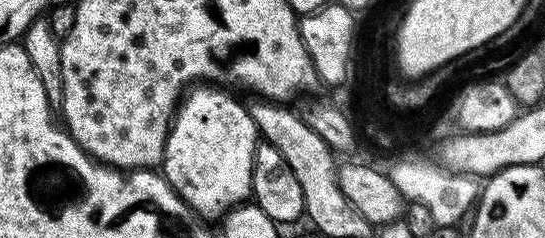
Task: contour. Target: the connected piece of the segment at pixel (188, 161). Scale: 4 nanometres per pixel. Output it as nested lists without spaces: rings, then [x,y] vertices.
[[[213,84],[190,89],[180,99],[173,125],[165,137],[163,177],[202,220],[224,219],[253,192],[253,161],[259,131],[247,106],[229,94],[232,93],[228,89]]]

